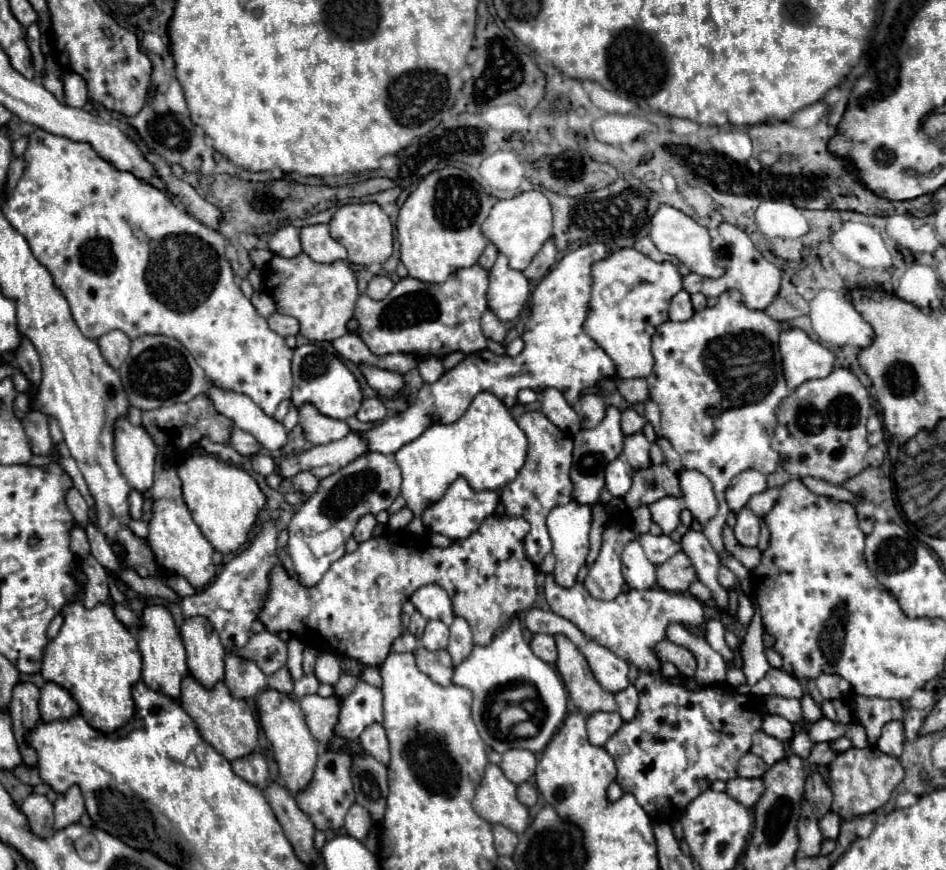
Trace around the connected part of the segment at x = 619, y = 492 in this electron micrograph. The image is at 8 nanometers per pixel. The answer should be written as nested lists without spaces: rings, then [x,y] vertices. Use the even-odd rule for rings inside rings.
[[[617,458],[605,468],[605,488],[611,492],[611,496],[623,498],[631,488],[631,476],[633,468],[629,468],[629,462]]]

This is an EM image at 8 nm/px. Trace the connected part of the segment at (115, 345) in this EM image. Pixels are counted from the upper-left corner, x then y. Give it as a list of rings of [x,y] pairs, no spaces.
[[[113,330],[113,332],[103,334],[103,336],[97,340],[97,344],[99,344],[99,350],[101,350],[103,358],[107,360],[107,364],[109,364],[111,368],[119,368],[119,366],[123,364],[125,356],[129,354],[129,344],[131,344],[131,340],[129,340],[123,332]]]

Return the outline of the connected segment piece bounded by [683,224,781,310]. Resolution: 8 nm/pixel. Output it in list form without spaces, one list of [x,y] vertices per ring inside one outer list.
[[[719,224],[717,236],[711,240],[711,246],[715,250],[715,264],[721,266],[725,270],[725,274],[717,280],[703,278],[699,274],[687,274],[687,276],[683,276],[683,288],[689,294],[701,292],[707,298],[719,298],[727,290],[739,290],[743,296],[743,304],[747,308],[765,310],[779,292],[779,282],[781,282],[779,268],[763,258],[763,254],[755,248],[755,244],[751,242],[751,238],[747,236],[745,230],[741,230],[733,224]]]

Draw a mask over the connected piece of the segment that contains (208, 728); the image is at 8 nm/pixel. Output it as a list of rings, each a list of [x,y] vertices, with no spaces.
[[[187,676],[181,688],[181,706],[193,718],[201,738],[211,744],[217,752],[221,752],[221,756],[225,756],[229,762],[255,752],[259,744],[259,726],[255,714],[245,700],[235,700],[223,682],[219,682],[213,690],[207,690],[197,684],[191,676]]]

